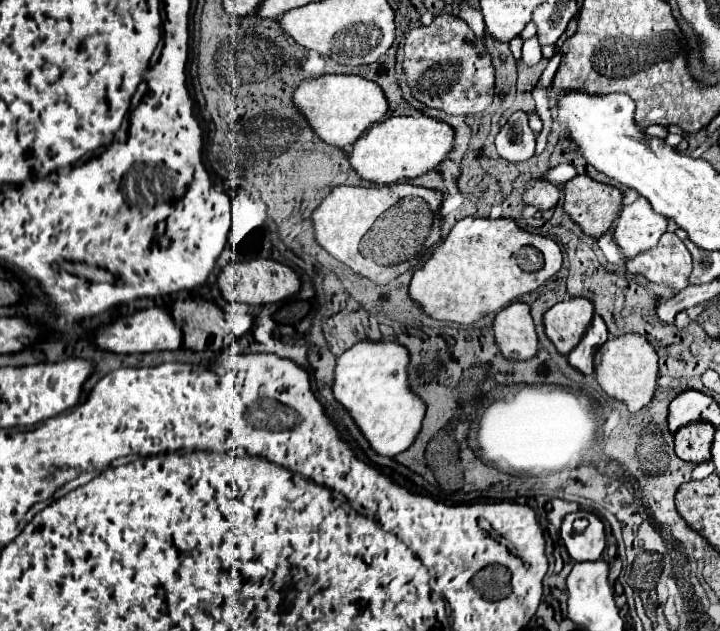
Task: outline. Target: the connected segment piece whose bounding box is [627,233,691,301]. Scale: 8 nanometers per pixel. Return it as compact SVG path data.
M665 233L665 235L661 237L661 241L659 241L653 249L643 251L643 253L639 253L637 257L633 257L633 259L627 261L627 279L629 279L633 273L645 275L645 277L651 281L651 285L653 285L651 291L653 291L655 299L661 301L661 299L667 295L665 287L673 287L675 293L679 293L681 289L687 287L687 277L689 277L689 273L691 273L691 253L689 253L689 249L685 247L685 243L683 243L675 233Z

